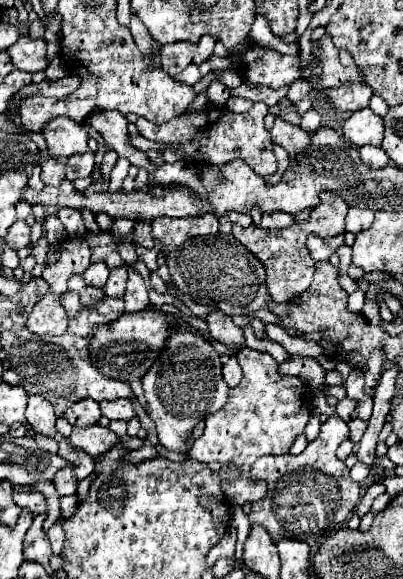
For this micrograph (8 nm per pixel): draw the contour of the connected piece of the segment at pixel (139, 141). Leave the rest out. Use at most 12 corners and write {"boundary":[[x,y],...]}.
{"boundary":[[141,135],[130,137],[130,144],[145,152],[163,151],[165,144],[150,141]]}

